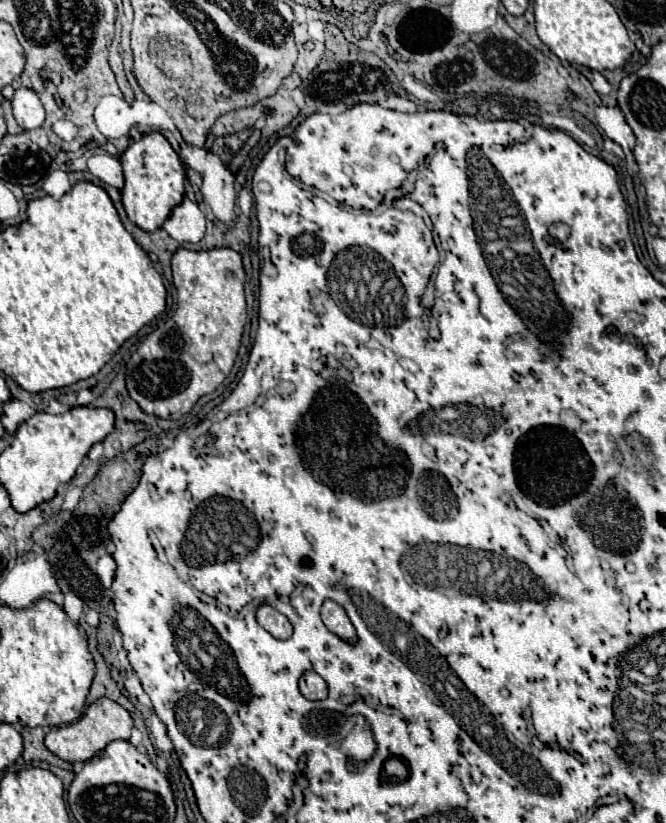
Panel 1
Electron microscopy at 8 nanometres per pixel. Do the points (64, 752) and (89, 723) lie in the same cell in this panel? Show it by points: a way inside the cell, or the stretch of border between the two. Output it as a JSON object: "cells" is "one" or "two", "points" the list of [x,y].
{"cells":"one","points":[[64,748],[76,743]]}

